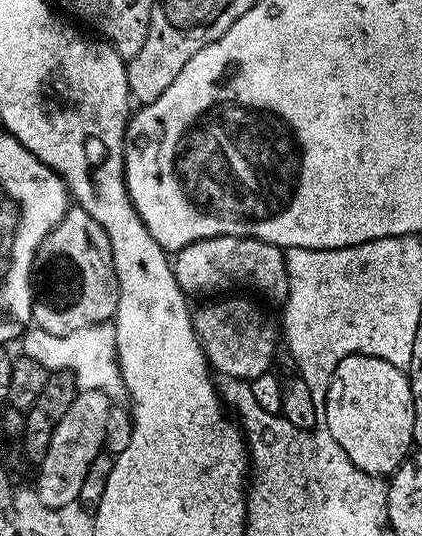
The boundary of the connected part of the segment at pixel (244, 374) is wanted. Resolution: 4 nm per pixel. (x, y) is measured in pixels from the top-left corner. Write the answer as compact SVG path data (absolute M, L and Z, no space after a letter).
M230 296L222 302L208 302L192 315L192 325L196 337L207 355L209 367L215 373L222 373L227 379L245 382L264 375L270 368L276 354L276 340L279 341L278 328L270 317L266 316L256 305L244 296Z

